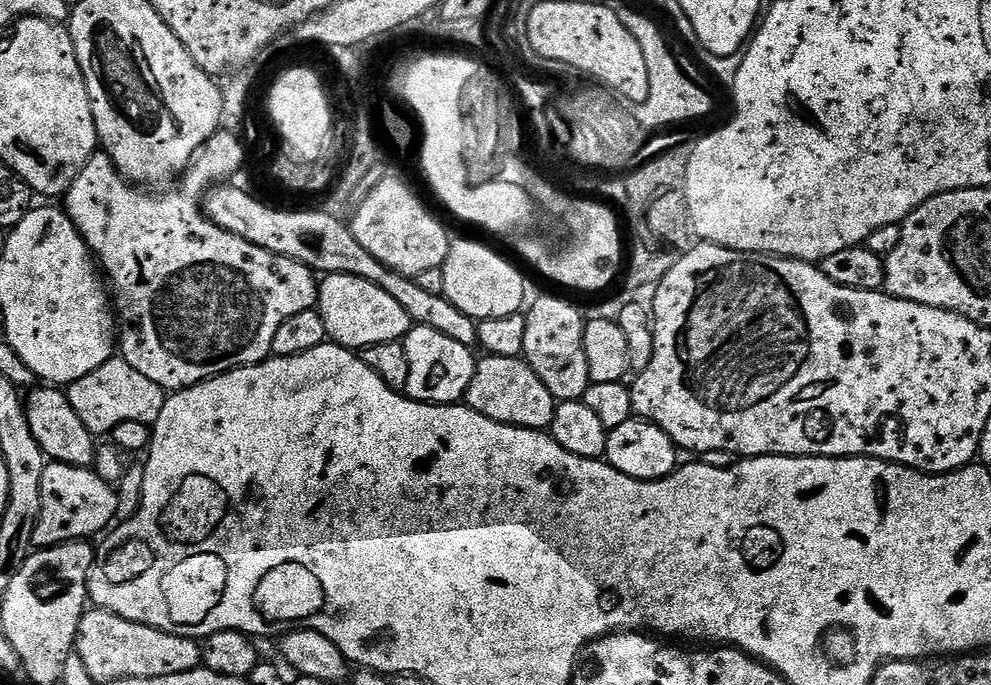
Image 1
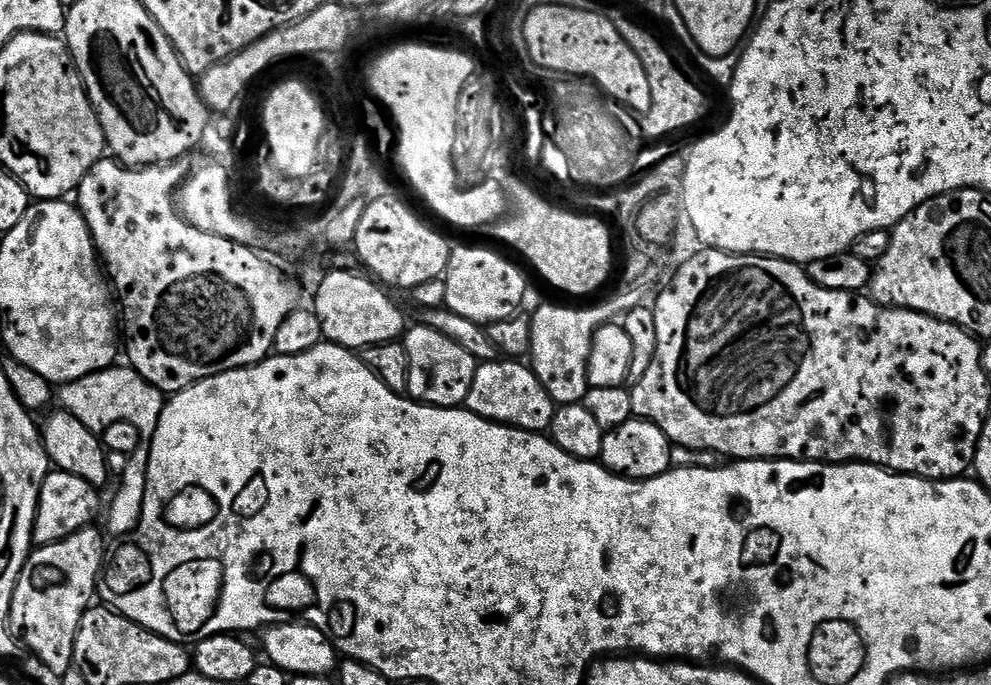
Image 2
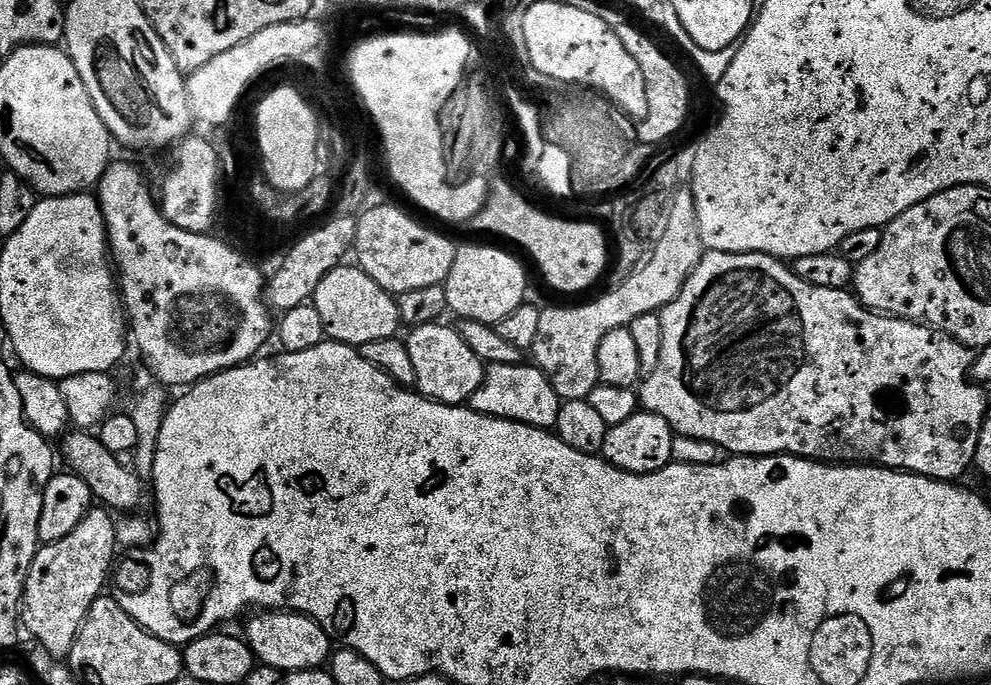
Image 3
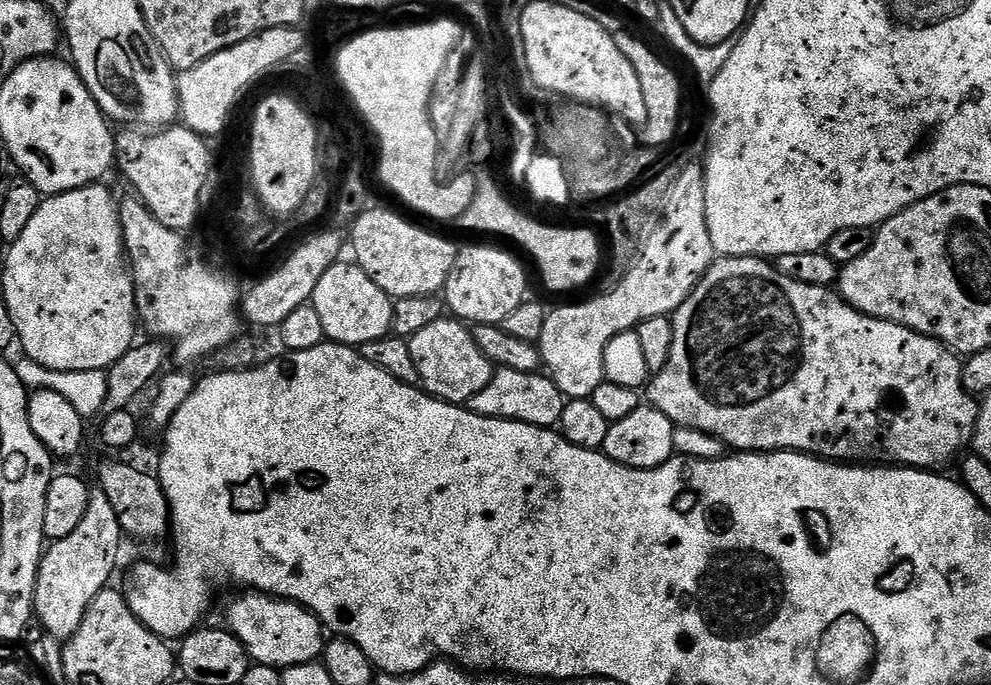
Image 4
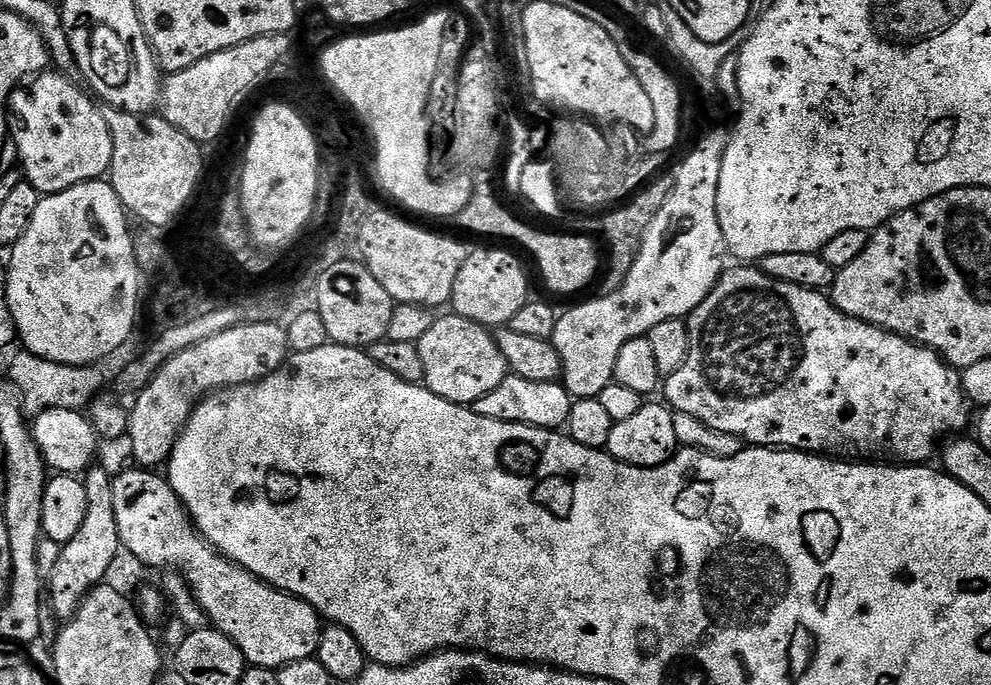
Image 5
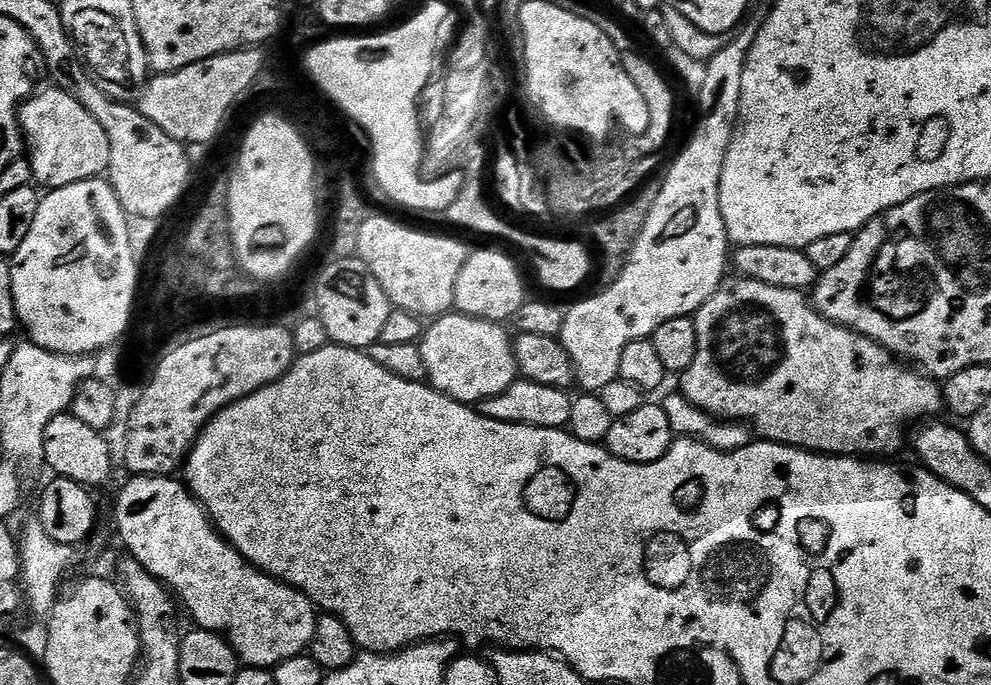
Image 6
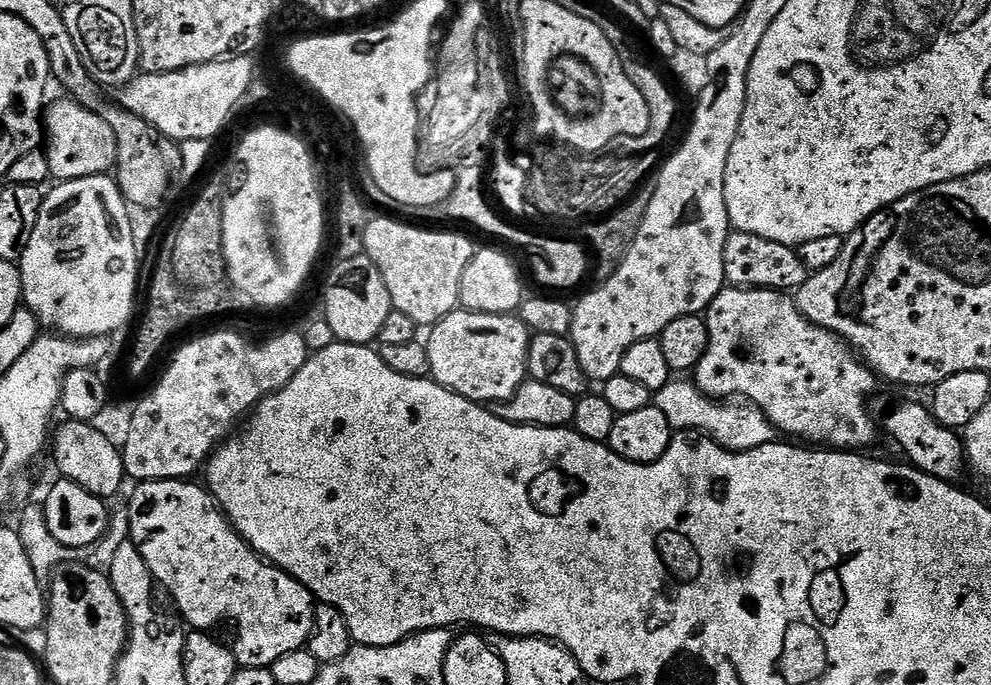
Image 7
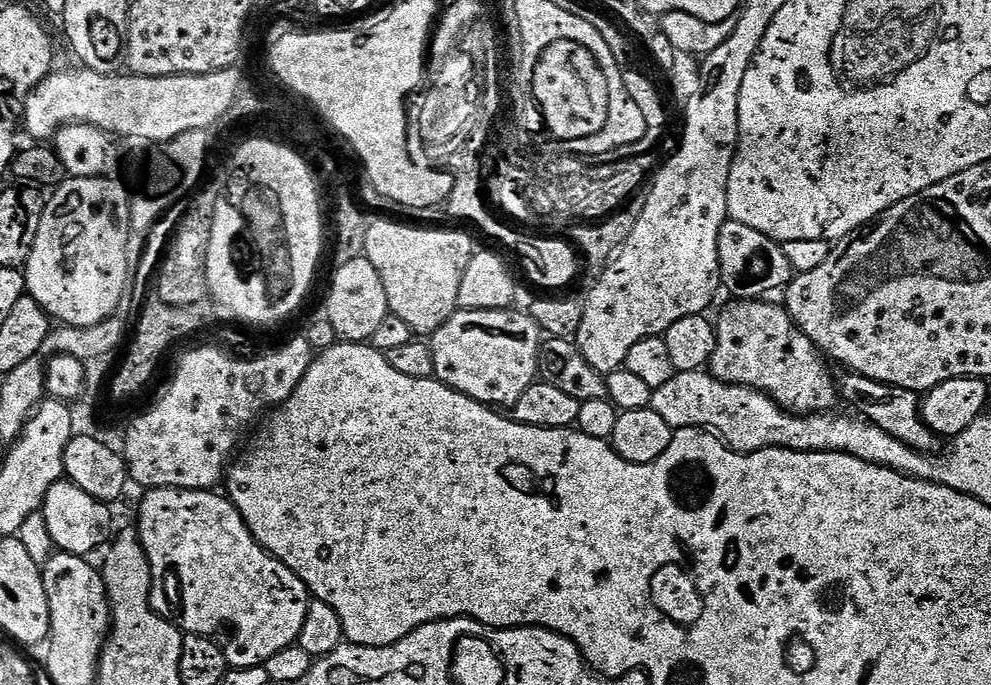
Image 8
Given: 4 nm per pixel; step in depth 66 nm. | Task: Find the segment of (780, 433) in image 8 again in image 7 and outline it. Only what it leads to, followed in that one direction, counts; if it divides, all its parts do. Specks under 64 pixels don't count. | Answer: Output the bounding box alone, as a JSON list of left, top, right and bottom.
[654,378,778,452]

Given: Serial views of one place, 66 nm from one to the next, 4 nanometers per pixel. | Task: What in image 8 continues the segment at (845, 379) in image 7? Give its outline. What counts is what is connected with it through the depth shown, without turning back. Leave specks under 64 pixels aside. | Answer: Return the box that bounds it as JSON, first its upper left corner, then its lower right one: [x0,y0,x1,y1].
[710,298,838,414]

